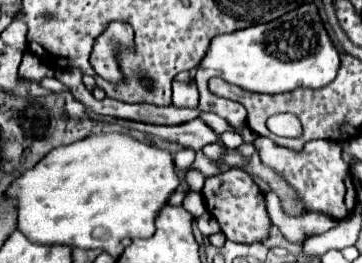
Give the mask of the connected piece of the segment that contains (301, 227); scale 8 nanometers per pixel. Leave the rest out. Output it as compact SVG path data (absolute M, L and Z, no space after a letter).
M275 192L265 194L265 206L269 212L271 224L281 230L287 242L297 246L301 246L301 242L307 242L311 236L319 236L341 224L341 220L333 220L319 212L301 212L297 216L289 216L283 210L281 200L277 198Z

